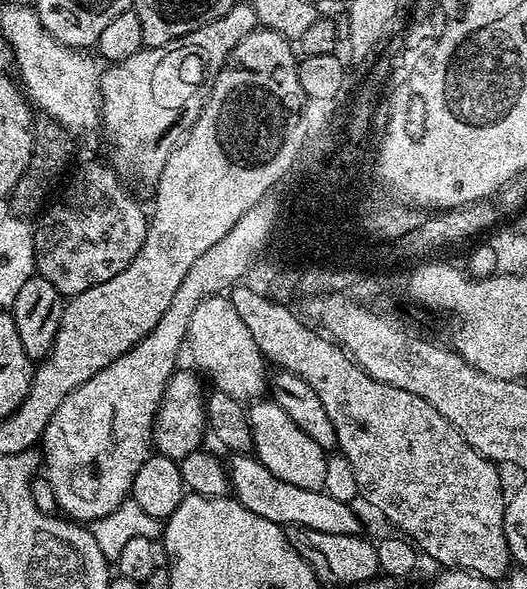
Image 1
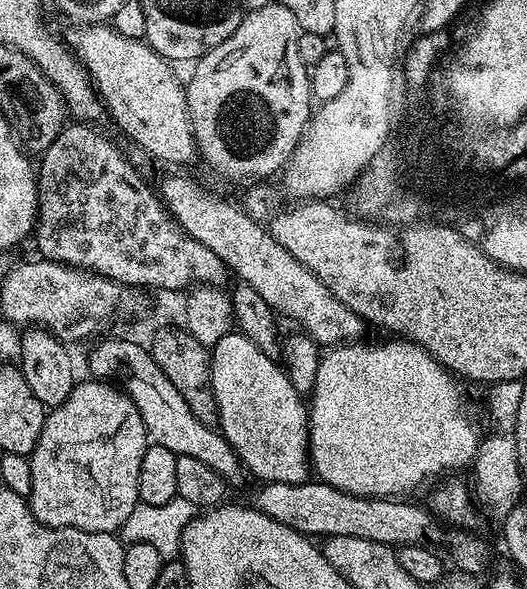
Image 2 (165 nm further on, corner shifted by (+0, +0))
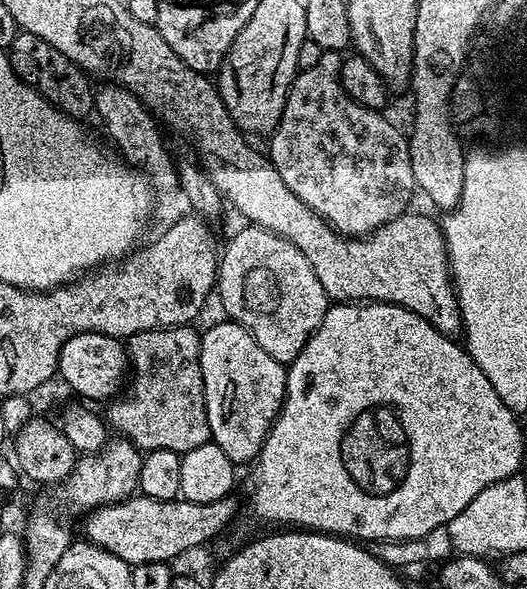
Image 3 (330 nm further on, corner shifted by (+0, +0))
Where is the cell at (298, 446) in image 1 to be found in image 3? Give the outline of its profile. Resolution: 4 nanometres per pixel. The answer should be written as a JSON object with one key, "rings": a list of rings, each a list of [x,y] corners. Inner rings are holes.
{"rings":[[[223,322],[213,328],[203,329],[200,337],[200,365],[204,375],[204,397],[206,414],[210,422],[211,443],[217,444],[237,466],[251,465],[262,450],[272,429],[272,423],[284,404],[284,391],[288,373],[285,365],[276,361],[258,344],[241,324]]]}

